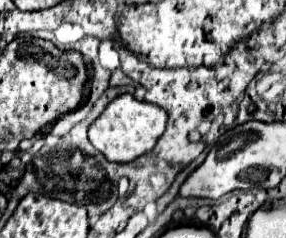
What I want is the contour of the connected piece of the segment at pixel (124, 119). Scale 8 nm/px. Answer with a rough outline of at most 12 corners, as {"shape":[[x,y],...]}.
{"shape":[[121,94],[89,126],[111,162],[147,154],[167,112]]}

